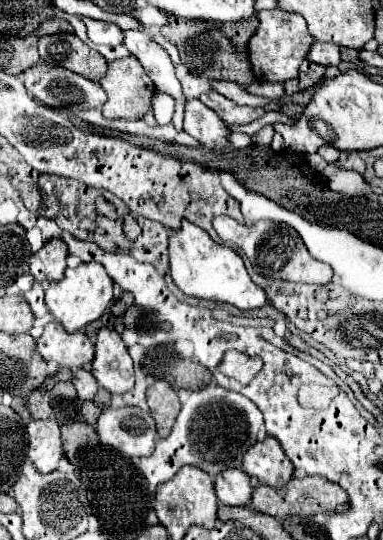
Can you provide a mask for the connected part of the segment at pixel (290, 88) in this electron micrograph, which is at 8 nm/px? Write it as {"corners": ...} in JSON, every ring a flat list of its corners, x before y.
{"corners":[[304,61,304,63,300,65,300,75,298,75,296,79,284,83,286,95,294,95,294,93,298,93,298,91,304,91,304,89,308,89,308,87,320,83,320,81,324,79,324,75,326,75,326,67]]}

